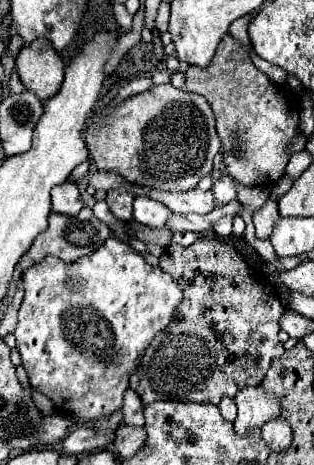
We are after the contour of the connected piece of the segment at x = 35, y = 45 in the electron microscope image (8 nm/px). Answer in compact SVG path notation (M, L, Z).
M34 40L26 44L16 56L16 72L40 102L52 98L64 80L64 62L48 40Z

